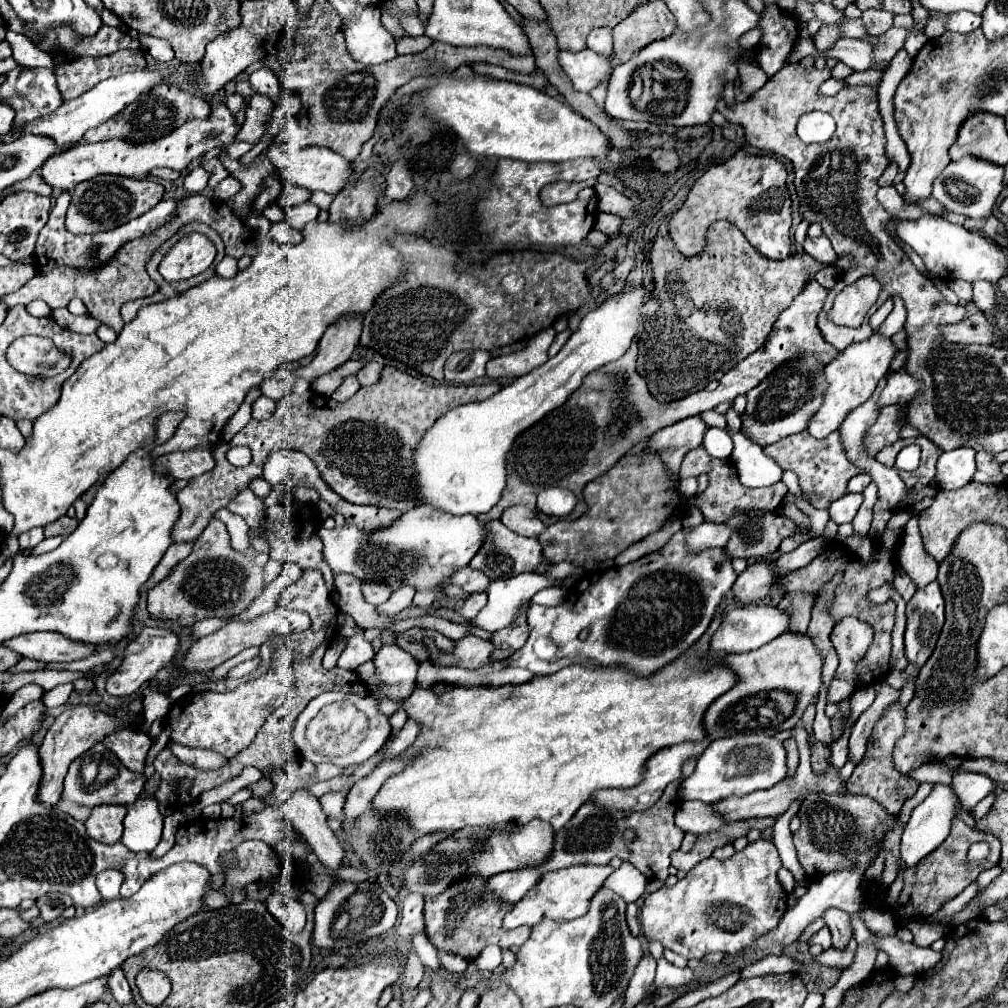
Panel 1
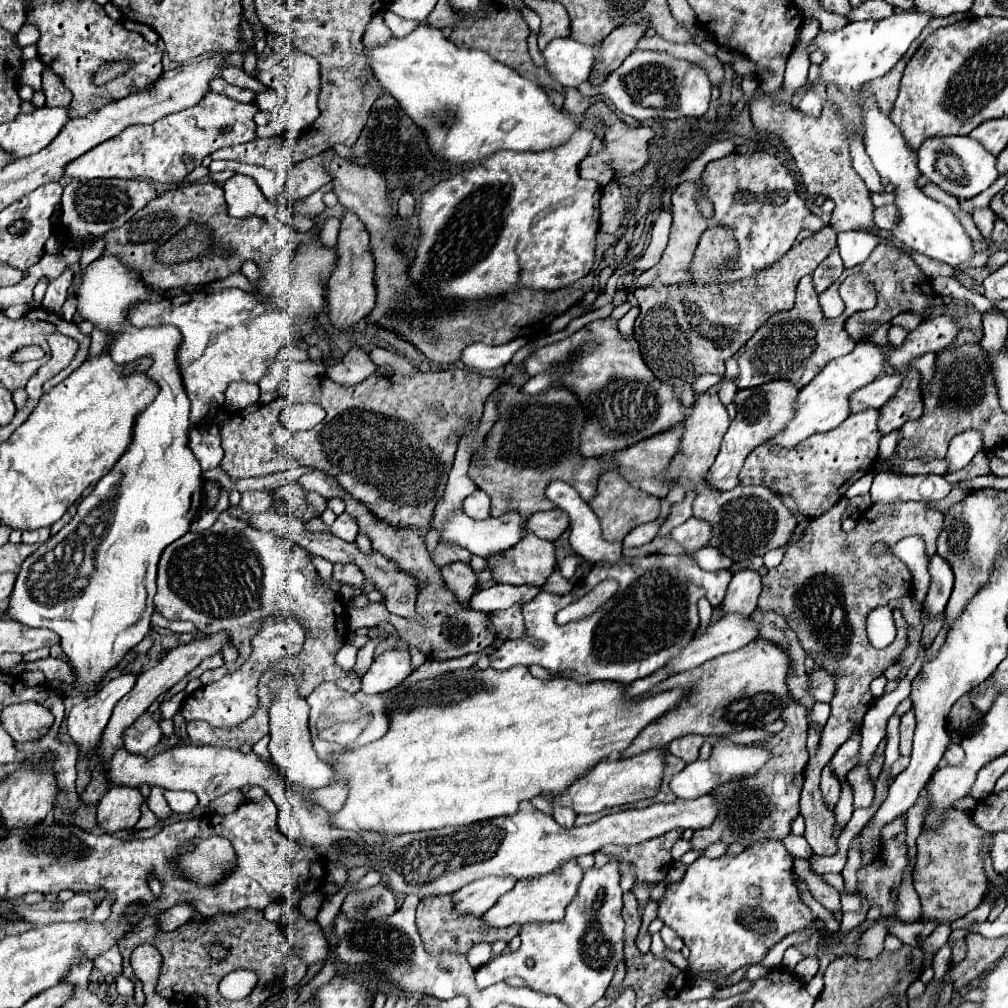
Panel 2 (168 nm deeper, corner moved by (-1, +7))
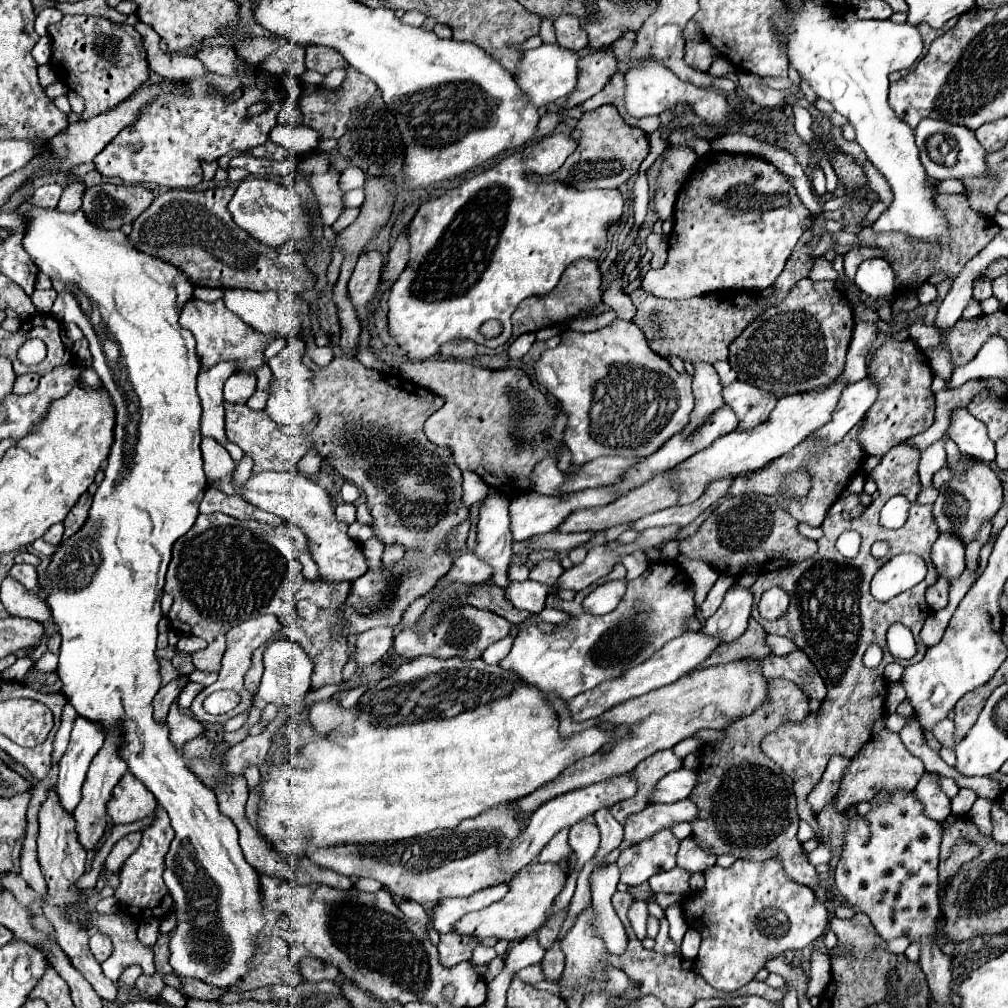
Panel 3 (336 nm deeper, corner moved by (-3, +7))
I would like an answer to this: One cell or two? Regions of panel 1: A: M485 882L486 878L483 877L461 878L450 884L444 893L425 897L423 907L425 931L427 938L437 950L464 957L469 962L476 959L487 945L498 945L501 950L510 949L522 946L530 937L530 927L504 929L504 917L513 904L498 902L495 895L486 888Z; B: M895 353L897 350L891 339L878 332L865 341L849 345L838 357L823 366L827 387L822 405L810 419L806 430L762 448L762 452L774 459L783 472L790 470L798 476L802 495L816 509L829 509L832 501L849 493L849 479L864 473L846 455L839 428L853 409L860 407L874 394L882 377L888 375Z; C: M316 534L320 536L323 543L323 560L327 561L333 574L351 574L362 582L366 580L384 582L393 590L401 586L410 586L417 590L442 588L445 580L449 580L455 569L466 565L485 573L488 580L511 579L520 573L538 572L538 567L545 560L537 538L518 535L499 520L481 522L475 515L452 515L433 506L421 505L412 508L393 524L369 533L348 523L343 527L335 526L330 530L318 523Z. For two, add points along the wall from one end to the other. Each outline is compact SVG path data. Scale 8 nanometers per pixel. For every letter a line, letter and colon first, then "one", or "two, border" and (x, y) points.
A: one
B: two, border (806, 429), (815, 438), (822, 438), (833, 430), (838, 431)
C: two, border (485, 522), (488, 536), (469, 561), (469, 564)

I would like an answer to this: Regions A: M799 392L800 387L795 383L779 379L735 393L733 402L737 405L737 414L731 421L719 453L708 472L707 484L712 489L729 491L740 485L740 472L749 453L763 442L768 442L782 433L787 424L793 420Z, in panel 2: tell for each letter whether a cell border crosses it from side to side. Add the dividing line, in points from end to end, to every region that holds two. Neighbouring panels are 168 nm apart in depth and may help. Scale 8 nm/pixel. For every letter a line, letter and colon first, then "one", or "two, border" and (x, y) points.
A: one

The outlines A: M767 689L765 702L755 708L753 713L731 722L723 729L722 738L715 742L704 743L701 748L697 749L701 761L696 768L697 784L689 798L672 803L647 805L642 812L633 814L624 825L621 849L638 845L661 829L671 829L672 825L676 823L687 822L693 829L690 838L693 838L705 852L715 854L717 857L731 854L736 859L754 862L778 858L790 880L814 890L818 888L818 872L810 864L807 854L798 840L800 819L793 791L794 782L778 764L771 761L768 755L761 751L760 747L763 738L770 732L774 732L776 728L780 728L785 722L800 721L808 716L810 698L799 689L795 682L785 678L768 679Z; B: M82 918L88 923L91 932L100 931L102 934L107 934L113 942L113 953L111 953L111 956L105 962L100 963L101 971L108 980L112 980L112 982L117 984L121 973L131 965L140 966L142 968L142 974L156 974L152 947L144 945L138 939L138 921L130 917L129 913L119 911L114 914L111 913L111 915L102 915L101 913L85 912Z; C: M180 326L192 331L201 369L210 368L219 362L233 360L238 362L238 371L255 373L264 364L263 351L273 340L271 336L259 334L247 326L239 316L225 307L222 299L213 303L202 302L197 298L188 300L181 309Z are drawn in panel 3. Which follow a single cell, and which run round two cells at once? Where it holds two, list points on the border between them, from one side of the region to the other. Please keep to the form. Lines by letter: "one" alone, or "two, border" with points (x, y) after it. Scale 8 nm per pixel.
A: two, border (688, 799), (697, 808), (696, 816), (690, 823)
B: one
C: one

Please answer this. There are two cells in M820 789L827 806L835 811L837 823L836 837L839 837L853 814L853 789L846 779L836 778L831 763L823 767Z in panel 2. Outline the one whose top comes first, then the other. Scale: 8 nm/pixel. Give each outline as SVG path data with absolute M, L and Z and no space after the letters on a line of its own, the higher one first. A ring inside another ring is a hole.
M831 763L823 767L820 777L820 789L827 806L834 809L840 797L840 779L836 778Z
M840 779L840 797L834 807L835 818L837 823L836 837L839 837L844 830L845 825L849 822L853 814L853 789L846 779Z

